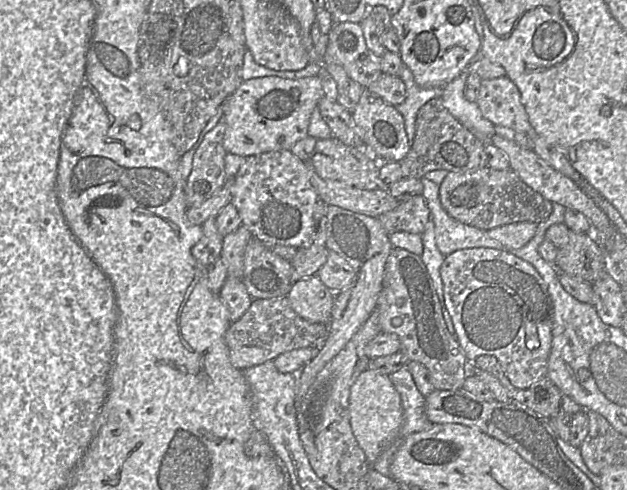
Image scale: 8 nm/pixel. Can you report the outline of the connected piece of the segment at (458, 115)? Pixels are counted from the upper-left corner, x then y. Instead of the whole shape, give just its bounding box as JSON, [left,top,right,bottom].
[439,71,496,143]

